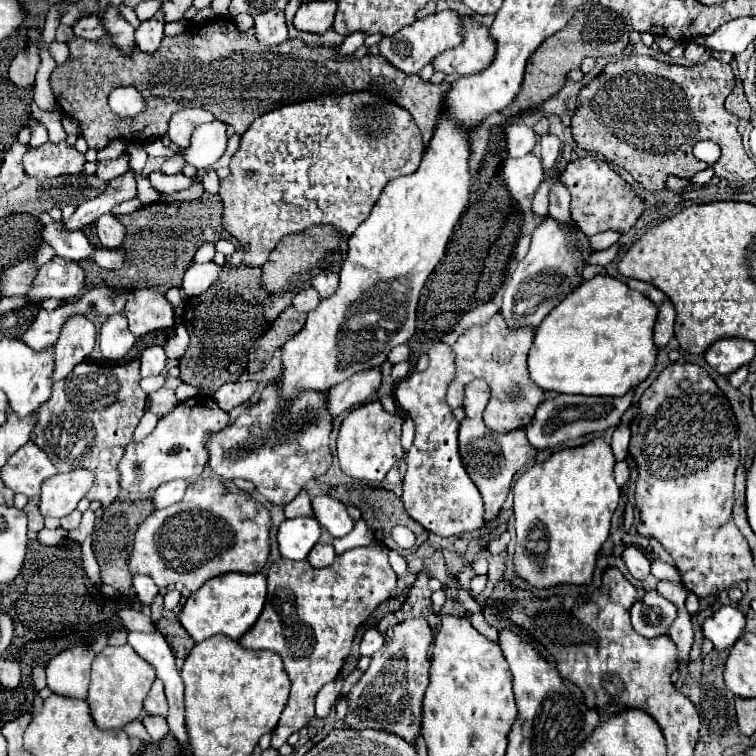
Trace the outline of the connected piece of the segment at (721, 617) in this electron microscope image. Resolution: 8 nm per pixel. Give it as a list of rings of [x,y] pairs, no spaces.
[[[723,606],[713,616],[705,618],[701,626],[703,638],[713,642],[713,648],[717,654],[723,654],[729,650],[737,638],[743,634],[745,628],[745,616],[735,606]]]

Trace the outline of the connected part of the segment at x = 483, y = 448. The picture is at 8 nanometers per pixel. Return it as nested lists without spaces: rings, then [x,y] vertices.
[[[483,380],[469,382],[465,386],[465,400],[463,400],[465,418],[461,420],[461,426],[459,426],[459,454],[461,454],[463,466],[469,474],[469,478],[475,482],[475,486],[479,488],[479,492],[483,496],[485,522],[493,520],[499,514],[499,510],[509,494],[515,472],[521,470],[527,462],[535,462],[535,458],[537,458],[537,450],[529,444],[525,430],[511,430],[507,434],[497,434],[485,426],[481,414],[487,406],[489,398],[491,398],[491,390],[489,390],[487,382],[483,382]]]

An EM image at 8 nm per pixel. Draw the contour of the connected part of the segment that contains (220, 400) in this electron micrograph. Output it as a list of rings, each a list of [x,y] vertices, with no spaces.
[[[249,380],[249,382],[233,382],[233,384],[223,384],[217,392],[215,392],[215,400],[219,404],[221,410],[231,412],[235,406],[247,402],[257,390],[257,382]]]

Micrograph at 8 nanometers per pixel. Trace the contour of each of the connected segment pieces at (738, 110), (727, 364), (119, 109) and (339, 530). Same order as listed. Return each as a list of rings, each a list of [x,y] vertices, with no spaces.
[[[732,59],[730,64],[735,74],[736,84],[735,88],[733,88],[733,92],[731,92],[731,94],[727,96],[727,100],[725,100],[725,108],[727,108],[733,116],[737,116],[737,118],[749,118],[751,108],[749,108],[749,102],[747,102],[747,98],[745,98],[743,86],[741,86],[741,78],[735,59]]]
[[[719,338],[705,352],[707,364],[723,376],[729,376],[739,366],[749,364],[753,356],[755,356],[755,342],[741,338]]]
[[[127,86],[127,88],[115,88],[109,94],[109,108],[119,114],[119,118],[135,118],[145,110],[145,102],[141,94]]]
[[[317,496],[311,504],[319,524],[327,528],[333,536],[347,536],[353,530],[355,522],[349,518],[345,506],[339,500],[331,496]]]

